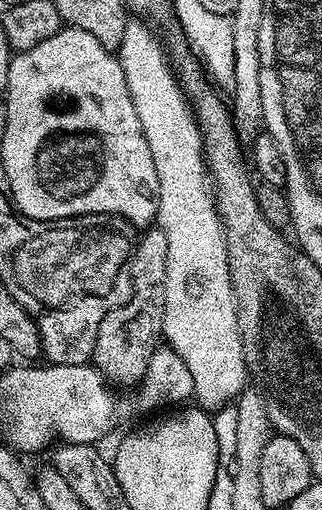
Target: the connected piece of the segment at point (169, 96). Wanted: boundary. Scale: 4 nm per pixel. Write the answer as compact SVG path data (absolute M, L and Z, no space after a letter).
M127 21L116 53L124 68L124 80L128 82L132 104L136 104L136 116L140 116L141 134L148 140L148 148L152 148L156 180L160 180L156 226L164 232L164 237L168 240L162 333L170 349L178 353L184 364L188 364L197 401L206 408L221 408L233 403L247 389L248 371L246 361L242 359L242 341L238 335L226 233L222 227L222 217L214 204L214 191L206 172L206 156L202 152L202 134L198 131L198 120L194 117L191 103L182 91L182 86L174 76L159 35L145 21Z

